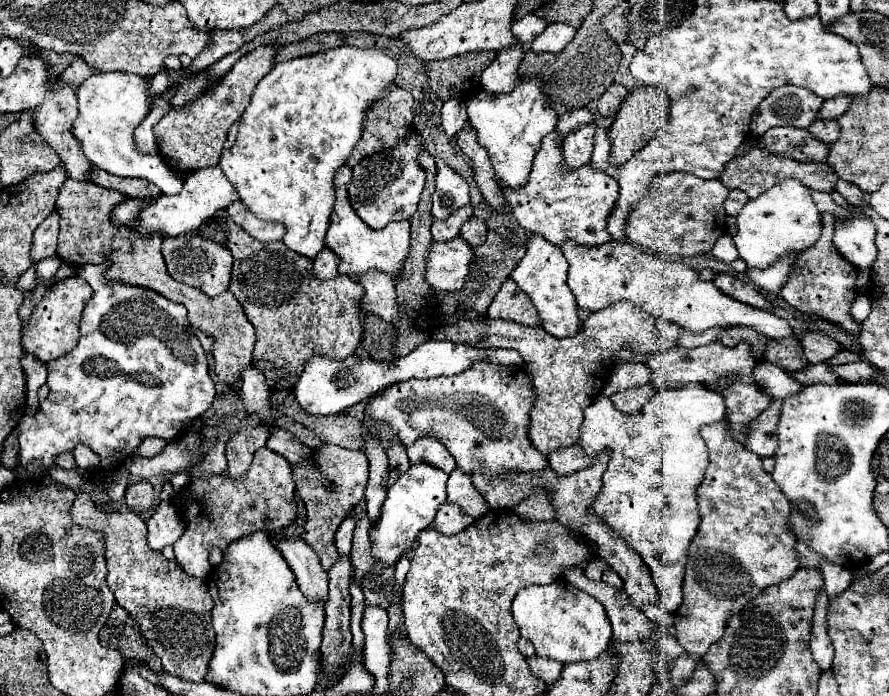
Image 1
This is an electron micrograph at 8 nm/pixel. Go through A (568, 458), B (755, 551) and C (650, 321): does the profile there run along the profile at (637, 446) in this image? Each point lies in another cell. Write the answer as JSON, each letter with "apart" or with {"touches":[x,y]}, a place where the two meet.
{"A":{"touches":[584,452]},"B":{"touches":[698,509]},"C":{"touches":[583,416]}}

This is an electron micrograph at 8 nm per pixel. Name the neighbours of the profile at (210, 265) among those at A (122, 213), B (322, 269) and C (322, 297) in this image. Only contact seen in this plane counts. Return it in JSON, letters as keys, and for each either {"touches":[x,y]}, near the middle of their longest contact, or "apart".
{"A":{"touches":[179,235]},"B":"apart","C":{"touches":[231,266]}}

